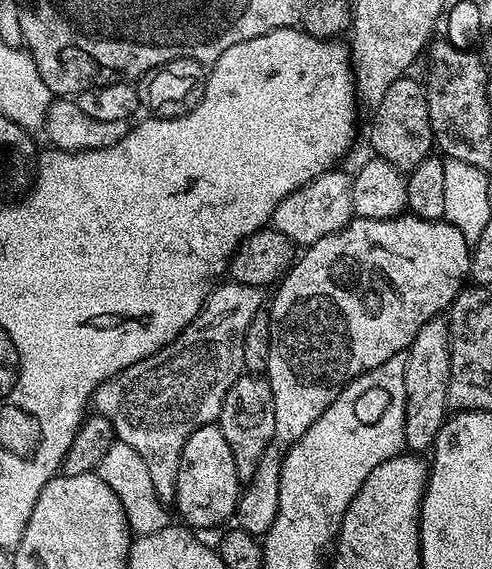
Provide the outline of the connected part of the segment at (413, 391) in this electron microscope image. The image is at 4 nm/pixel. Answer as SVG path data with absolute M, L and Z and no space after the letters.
M444 316L432 317L415 335L413 344L407 350L405 362L405 445L410 450L421 451L434 444L437 432L446 424L445 409L449 403L449 343L451 340L451 325Z

